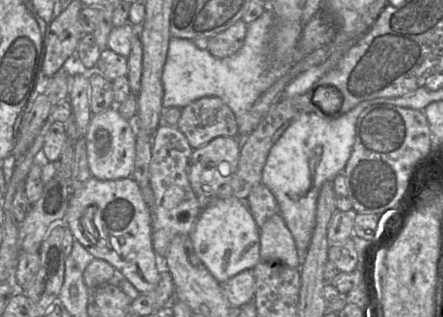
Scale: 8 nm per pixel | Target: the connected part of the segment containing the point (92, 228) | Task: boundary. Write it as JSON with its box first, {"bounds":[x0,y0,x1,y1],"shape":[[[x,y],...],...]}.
{"bounds":[64,177,163,294],"shape":[[[90,177],[82,187],[73,190],[68,210],[64,217],[68,227],[78,241],[94,258],[111,264],[119,277],[125,277],[140,294],[154,290],[163,267],[152,244],[152,215],[146,206],[141,188],[130,177],[118,180],[98,180]]]}

